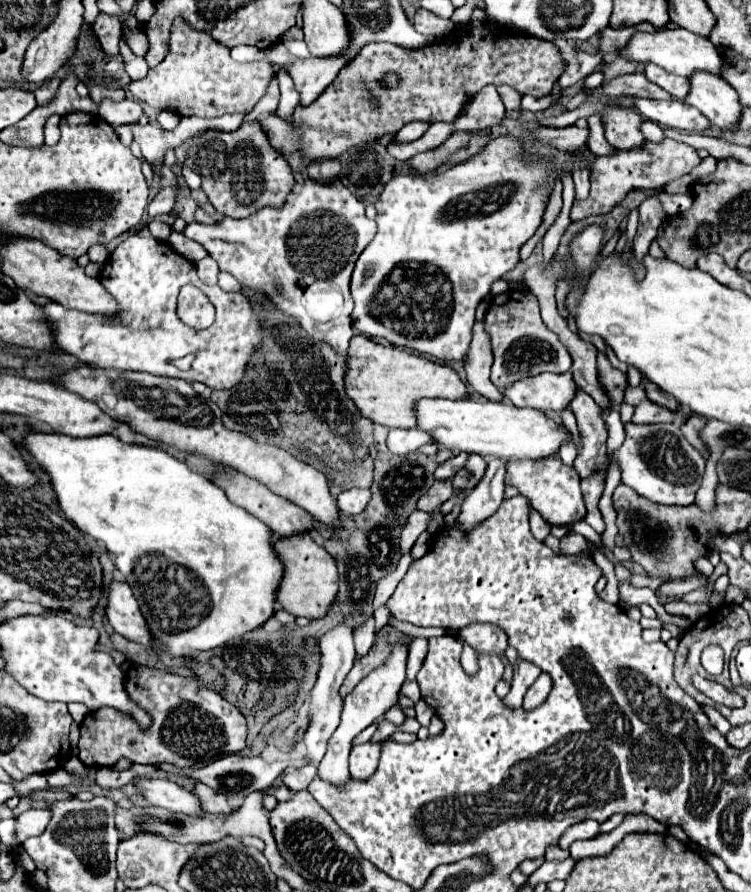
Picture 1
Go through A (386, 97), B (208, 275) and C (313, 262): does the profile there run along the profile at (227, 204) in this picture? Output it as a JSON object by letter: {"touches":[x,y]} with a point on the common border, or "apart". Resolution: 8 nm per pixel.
{"A":{"touches":[274,148]},"B":"apart","C":{"touches":[262,208]}}

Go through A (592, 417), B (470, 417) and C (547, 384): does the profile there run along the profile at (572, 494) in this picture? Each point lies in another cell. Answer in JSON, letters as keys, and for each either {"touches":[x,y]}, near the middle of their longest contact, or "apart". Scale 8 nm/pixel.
{"A":{"touches":[577,473]},"B":{"touches":[525,459]},"C":"apart"}

